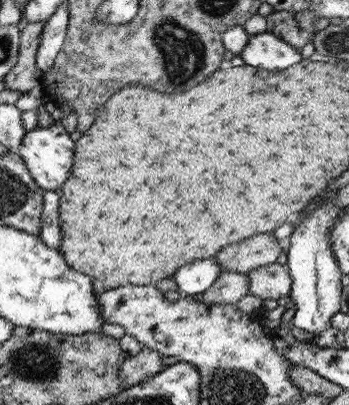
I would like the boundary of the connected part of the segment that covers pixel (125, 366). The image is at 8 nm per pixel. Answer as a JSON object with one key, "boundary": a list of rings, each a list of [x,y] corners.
{"boundary":[[[143,348],[137,355],[125,358],[119,368],[119,379],[125,387],[135,385],[155,375],[165,366],[162,361],[163,355],[158,351]]]}

